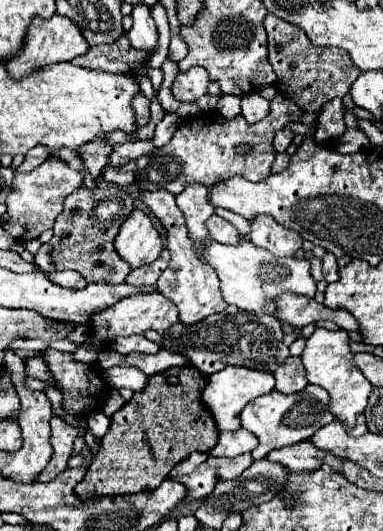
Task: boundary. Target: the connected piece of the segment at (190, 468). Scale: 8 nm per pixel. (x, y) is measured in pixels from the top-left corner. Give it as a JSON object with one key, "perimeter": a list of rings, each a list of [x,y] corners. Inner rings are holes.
{"perimeter":[[[193,452],[181,460],[169,476],[187,486],[187,500],[199,500],[213,492],[213,486],[221,480],[239,478],[241,472],[253,464],[251,454],[239,454],[235,458],[213,458],[209,452]]]}

